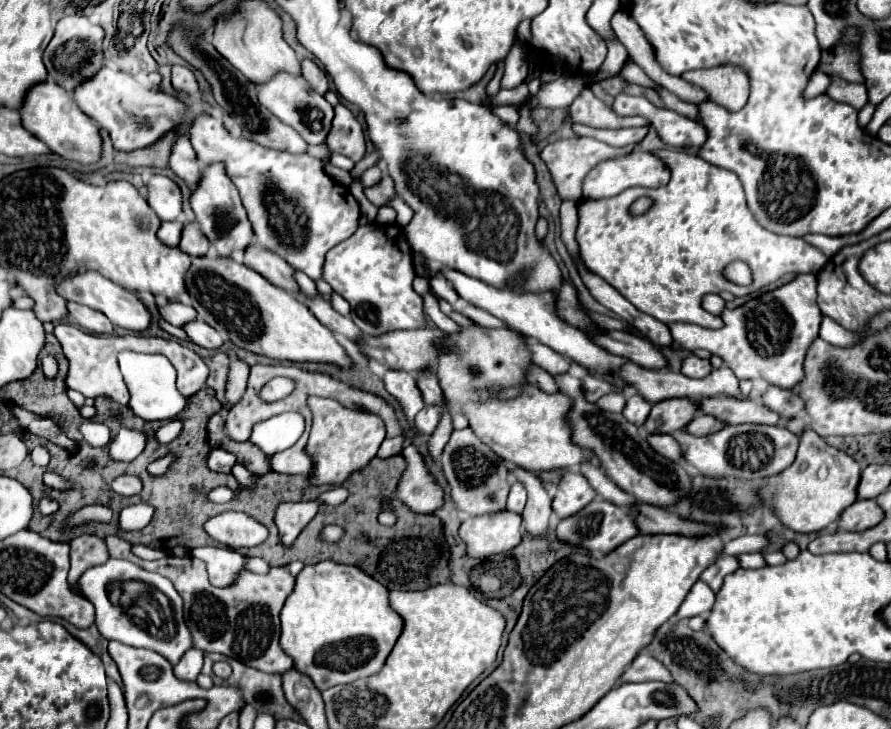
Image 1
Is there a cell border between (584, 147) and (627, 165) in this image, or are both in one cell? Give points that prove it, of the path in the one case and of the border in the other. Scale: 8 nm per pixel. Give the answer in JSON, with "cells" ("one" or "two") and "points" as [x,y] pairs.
{"cells":"two","points":[[583,199],[584,180],[600,162],[630,155],[635,150]]}

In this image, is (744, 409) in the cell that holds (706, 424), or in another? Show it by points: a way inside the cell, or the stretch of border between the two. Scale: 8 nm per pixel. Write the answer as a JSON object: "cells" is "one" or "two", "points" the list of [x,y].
{"cells":"two","points":[[699,413],[715,416],[718,420],[725,421],[727,425]]}

